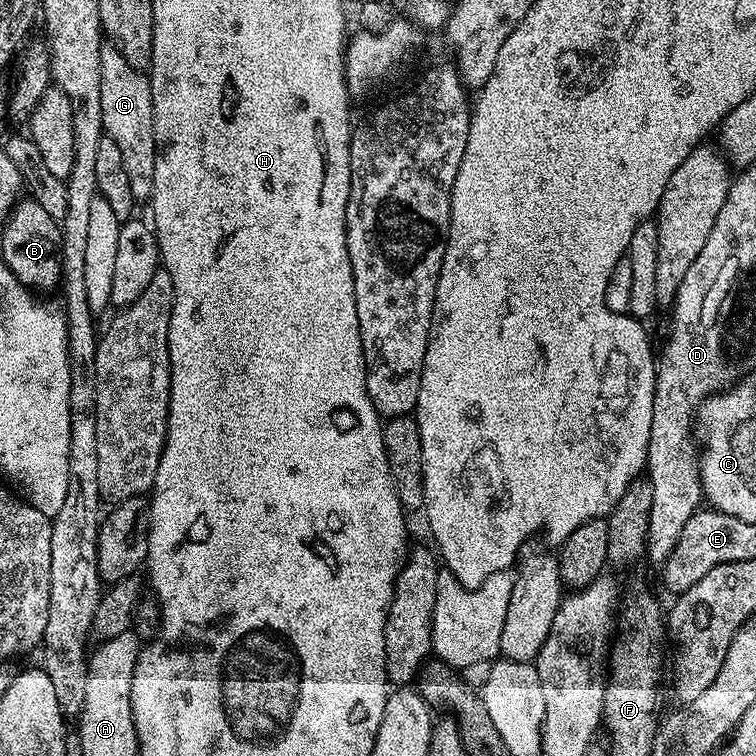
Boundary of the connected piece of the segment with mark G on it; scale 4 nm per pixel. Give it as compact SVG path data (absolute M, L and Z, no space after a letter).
M111 46L101 50L100 101L104 135L114 138L126 165L126 178L130 181L130 194L137 202L148 202L154 190L154 162L156 161L156 135L152 117L152 82L141 69L130 66L122 54Z

